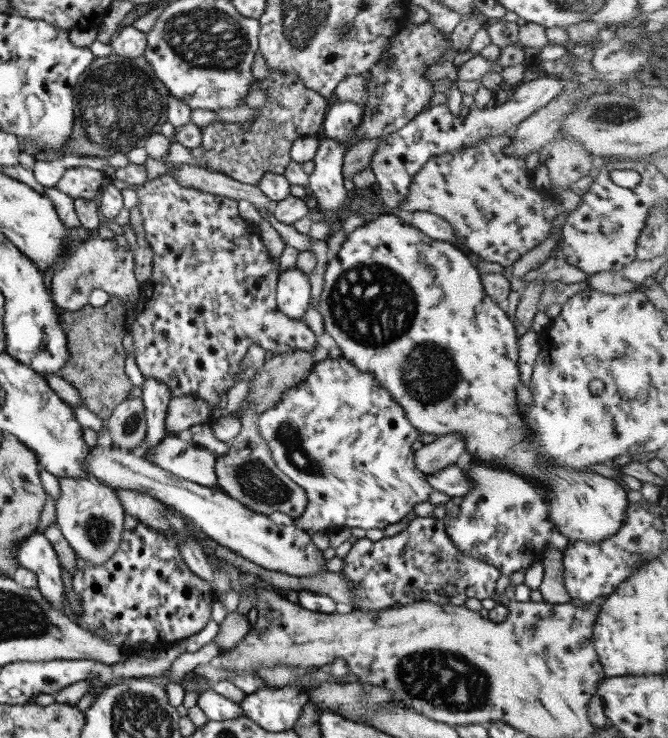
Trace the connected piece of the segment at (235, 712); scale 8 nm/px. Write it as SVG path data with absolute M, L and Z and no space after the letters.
M211 688L199 692L197 707L204 712L208 720L223 721L243 715L240 702L232 702Z

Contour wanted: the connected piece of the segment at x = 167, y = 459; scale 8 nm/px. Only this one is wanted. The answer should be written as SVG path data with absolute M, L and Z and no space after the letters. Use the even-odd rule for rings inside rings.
M168 435L155 447L143 443L134 453L180 478L216 488L214 465L217 458L206 447L194 442L182 442L177 436Z

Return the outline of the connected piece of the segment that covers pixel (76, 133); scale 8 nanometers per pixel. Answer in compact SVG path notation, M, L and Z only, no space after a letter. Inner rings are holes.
M113 52L104 58L94 57L74 87L75 125L63 156L107 157L117 150L145 146L145 140L167 122L170 97L169 90L153 73L144 55L125 59Z

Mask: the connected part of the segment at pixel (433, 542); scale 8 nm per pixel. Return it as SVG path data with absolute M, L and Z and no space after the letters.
M411 517L407 528L394 536L375 542L367 537L353 540L341 571L353 586L353 608L349 609L366 612L420 601L460 606L469 598L491 598L501 573L455 548L441 521L436 517Z

